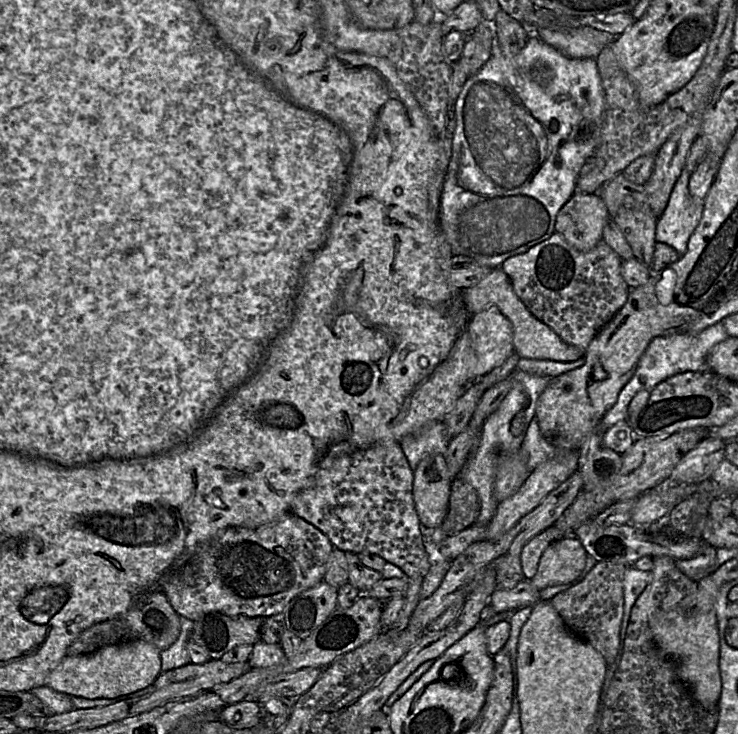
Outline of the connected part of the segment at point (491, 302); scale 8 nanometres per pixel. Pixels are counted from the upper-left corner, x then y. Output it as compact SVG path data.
M501 267L492 269L478 284L461 290L460 294L472 315L492 306L499 309L512 324L513 350L521 358L570 362L577 361L586 355L586 351L564 342L550 327L538 320L527 309L514 292L510 279Z

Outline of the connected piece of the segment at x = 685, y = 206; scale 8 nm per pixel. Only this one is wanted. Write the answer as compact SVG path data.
M683 168L673 186L667 206L660 216L655 230L655 241L672 246L680 257L686 253L689 239L698 226L704 210L704 199L695 198L689 192L690 177L691 174Z

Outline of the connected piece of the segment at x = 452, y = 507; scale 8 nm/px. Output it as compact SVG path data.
M455 477L450 485L447 516L442 525L432 530L431 542L438 545L446 537L455 536L477 521L480 500L475 488L463 477Z

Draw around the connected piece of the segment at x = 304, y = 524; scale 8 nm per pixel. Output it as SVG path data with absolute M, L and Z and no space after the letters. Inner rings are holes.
M293 513L257 528L229 526L201 542L187 560L173 564L162 577L162 591L176 613L192 621L211 612L233 618L279 616L295 596L324 580L333 548L321 530Z

